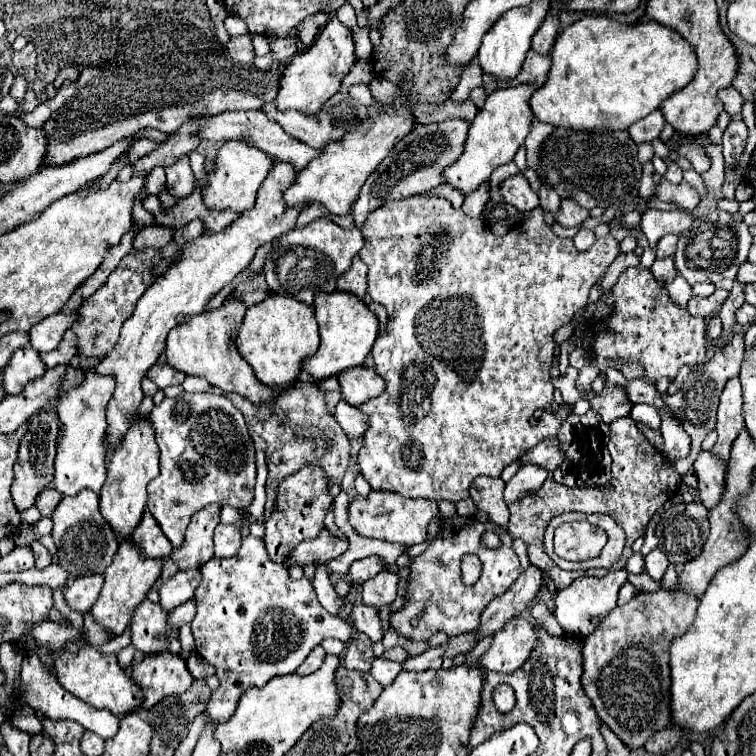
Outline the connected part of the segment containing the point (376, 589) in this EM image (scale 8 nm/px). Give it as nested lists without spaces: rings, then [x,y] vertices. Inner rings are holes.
[[[379,572],[379,576],[363,584],[363,592],[361,592],[363,602],[375,608],[391,604],[397,596],[397,580],[399,576],[393,572]]]

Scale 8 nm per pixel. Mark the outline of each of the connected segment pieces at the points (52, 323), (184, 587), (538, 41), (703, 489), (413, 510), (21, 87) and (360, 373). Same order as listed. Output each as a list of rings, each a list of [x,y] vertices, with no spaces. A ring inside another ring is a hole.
[[[53,314],[47,316],[45,320],[37,322],[31,330],[29,330],[29,344],[33,348],[37,348],[39,352],[49,352],[53,348],[57,348],[57,344],[61,342],[65,330],[77,320],[75,314]]]
[[[183,570],[177,572],[173,578],[161,584],[159,588],[159,604],[165,612],[171,612],[175,606],[193,598],[195,588],[199,586],[199,570]]]
[[[551,14],[545,18],[545,22],[541,24],[541,28],[535,32],[533,36],[533,50],[541,56],[547,56],[555,38],[557,38],[557,30],[559,30],[559,20],[553,18]]]
[[[701,452],[695,460],[695,472],[699,476],[701,502],[707,510],[715,508],[725,492],[725,466],[711,452]]]
[[[371,490],[367,498],[357,494],[349,502],[347,514],[349,514],[349,524],[353,526],[353,530],[359,536],[413,546],[413,544],[421,544],[425,540],[429,520],[435,518],[439,514],[439,510],[437,510],[437,502],[433,502],[433,500],[423,500],[423,498],[411,500],[411,498],[403,498],[395,492],[391,494],[391,492],[383,492],[383,490]]]
[[[17,74],[15,76],[15,82],[13,82],[13,86],[11,86],[11,96],[21,104],[23,102],[23,98],[25,98],[25,88],[27,88],[27,82],[25,82],[25,78],[21,76],[21,74]]]
[[[367,366],[347,368],[337,378],[341,384],[343,400],[353,406],[361,406],[363,402],[377,398],[385,390],[385,380]]]

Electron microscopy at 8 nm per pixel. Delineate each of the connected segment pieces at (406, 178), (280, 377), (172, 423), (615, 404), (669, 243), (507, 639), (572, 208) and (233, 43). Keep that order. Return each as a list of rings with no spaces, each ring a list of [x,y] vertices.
[[[443,120],[433,124],[417,124],[405,138],[401,138],[389,156],[371,172],[367,182],[363,184],[357,202],[351,208],[351,216],[357,228],[363,228],[363,222],[369,212],[383,206],[389,200],[399,200],[415,194],[423,194],[443,184],[443,168],[453,164],[455,158],[463,152],[463,142],[469,130],[469,122],[465,120]]]
[[[269,294],[269,298],[263,302],[247,308],[247,314],[235,336],[235,346],[239,354],[251,364],[259,382],[265,386],[277,388],[283,384],[293,384],[303,358],[315,354],[319,346],[319,324],[315,320],[315,308],[301,304],[291,296]]]
[[[183,392],[175,398],[165,398],[159,406],[153,408],[147,420],[155,430],[155,440],[161,450],[161,474],[149,482],[147,508],[173,546],[179,546],[184,542],[187,524],[199,508],[205,508],[207,504],[219,506],[227,504],[233,508],[247,508],[253,502],[255,448],[247,424],[243,420],[243,414],[231,404],[227,396],[215,392],[203,394]]]
[[[607,384],[603,392],[591,396],[589,402],[591,402],[591,408],[597,414],[601,414],[605,424],[611,424],[621,416],[627,416],[633,408],[633,404],[627,398],[627,392],[621,386],[613,386],[613,384]]]
[[[667,234],[667,236],[663,236],[663,238],[657,242],[657,246],[655,246],[655,254],[657,254],[657,258],[661,260],[661,258],[669,258],[669,256],[673,256],[673,254],[675,254],[675,246],[677,246],[677,236],[675,236],[675,234]]]
[[[521,616],[509,620],[501,632],[493,634],[491,646],[479,658],[479,666],[493,672],[511,674],[523,666],[537,642],[535,628]]]
[[[563,200],[561,210],[557,214],[557,222],[565,228],[579,228],[585,220],[589,218],[589,210],[579,208],[577,202],[573,200]]]
[[[237,36],[237,38],[231,38],[229,44],[225,46],[229,56],[243,64],[243,66],[253,66],[253,60],[255,60],[255,52],[253,52],[253,44],[251,44],[251,36]]]

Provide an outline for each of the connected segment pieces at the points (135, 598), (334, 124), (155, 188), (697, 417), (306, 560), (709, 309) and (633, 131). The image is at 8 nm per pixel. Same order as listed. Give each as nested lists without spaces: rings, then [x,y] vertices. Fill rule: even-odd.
[[[123,540],[119,544],[119,550],[115,554],[115,560],[111,562],[111,566],[107,566],[107,572],[103,574],[103,578],[105,578],[103,590],[99,594],[99,600],[91,608],[93,620],[97,624],[101,624],[107,632],[111,632],[113,636],[123,634],[123,630],[129,626],[129,620],[131,620],[131,614],[133,614],[135,606],[147,596],[147,592],[151,590],[151,586],[159,578],[161,568],[163,568],[163,560],[145,558],[135,548],[135,544],[131,540]]]
[[[337,92],[333,98],[329,98],[327,104],[323,106],[323,110],[321,110],[317,116],[303,116],[301,112],[293,112],[293,110],[291,110],[291,112],[279,112],[279,110],[275,110],[273,104],[265,104],[263,110],[265,110],[265,114],[269,116],[269,120],[277,122],[289,136],[295,136],[297,140],[301,140],[301,142],[305,142],[307,146],[317,148],[317,150],[327,148],[327,146],[329,146],[331,142],[335,142],[335,140],[341,140],[341,136],[347,134],[345,128],[357,128],[359,122],[367,118],[367,108],[361,106],[361,104],[359,104],[357,100],[353,100],[351,96],[345,96],[345,94],[341,94],[341,92]]]
[[[155,167],[147,176],[145,187],[142,191],[158,195],[166,187],[166,175],[163,167]]]
[[[735,334],[731,338],[731,342],[727,342],[723,346],[723,350],[717,352],[709,362],[691,370],[691,374],[683,382],[683,388],[675,396],[665,398],[665,404],[671,408],[671,412],[683,420],[685,432],[691,434],[691,440],[695,442],[695,456],[701,452],[701,442],[705,440],[705,436],[715,428],[715,412],[717,412],[719,396],[721,396],[727,380],[733,376],[739,376],[743,356],[745,356],[743,334]]]
[[[323,530],[315,540],[303,540],[299,546],[295,546],[291,556],[287,556],[287,562],[283,562],[283,566],[305,568],[307,564],[317,564],[319,560],[333,560],[341,556],[347,550],[347,546],[347,540],[335,538],[329,530]]]
[[[715,290],[711,296],[707,298],[691,298],[689,304],[687,304],[687,310],[693,314],[693,316],[703,316],[703,318],[709,318],[713,316],[721,306],[723,302],[727,300],[729,292],[727,290]]]
[[[655,110],[649,116],[637,120],[633,126],[629,126],[629,134],[635,140],[635,144],[651,142],[651,140],[659,138],[659,134],[663,130],[663,124],[665,124],[665,118],[663,118],[661,110]]]

